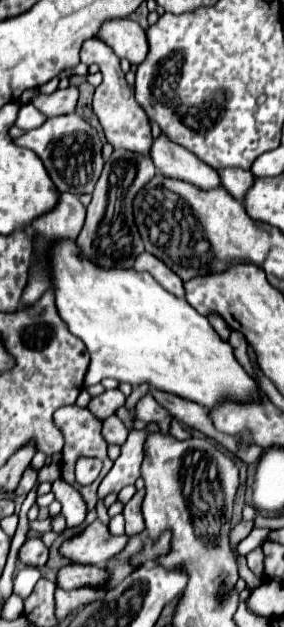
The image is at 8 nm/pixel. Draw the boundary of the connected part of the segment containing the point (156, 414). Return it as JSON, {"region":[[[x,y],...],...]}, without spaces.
{"region":[[[151,394],[143,396],[139,402],[137,402],[137,416],[145,422],[145,424],[157,424],[159,426],[159,432],[161,434],[169,434],[169,428],[171,428],[171,414],[161,408],[155,398]]]}

